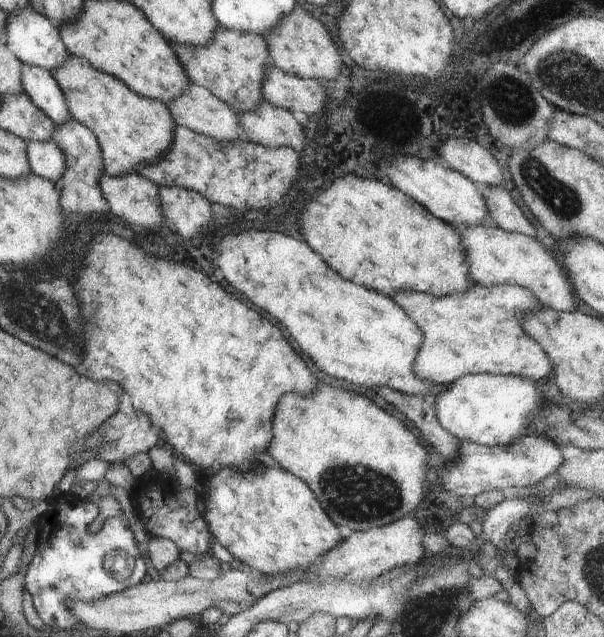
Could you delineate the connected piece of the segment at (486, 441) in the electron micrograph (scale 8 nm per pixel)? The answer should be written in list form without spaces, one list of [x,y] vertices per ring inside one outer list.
[[[469,374],[447,384],[434,395],[434,416],[447,433],[480,446],[510,444],[528,433],[530,421],[546,401],[531,380],[501,374]]]

